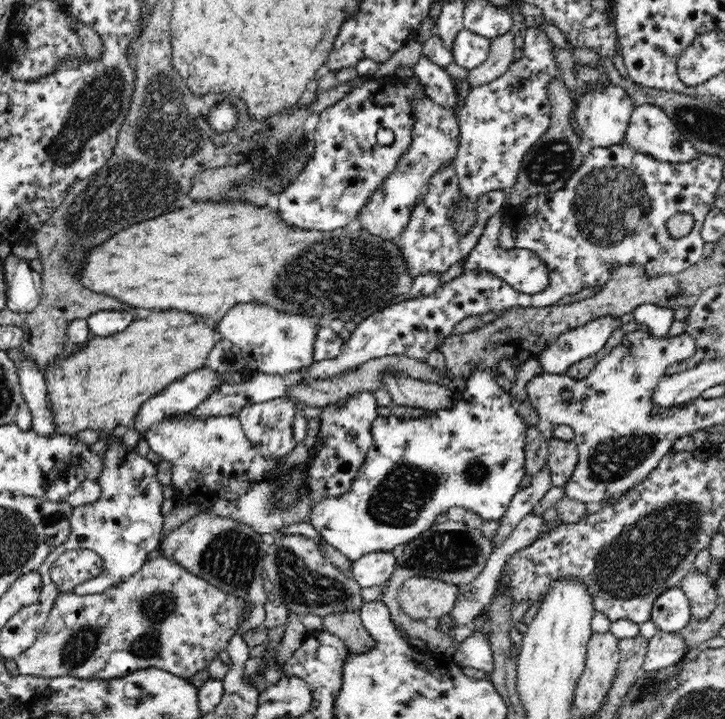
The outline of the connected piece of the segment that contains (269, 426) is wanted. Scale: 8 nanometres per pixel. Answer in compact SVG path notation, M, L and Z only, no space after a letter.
M284 396L282 398L272 398L266 402L254 402L248 406L242 406L238 412L234 412L231 417L240 422L243 437L248 438L254 449L260 452L260 455L274 457L280 459L288 455L298 443L293 433L293 420L300 415L299 412L304 410L300 407L301 400L293 396Z

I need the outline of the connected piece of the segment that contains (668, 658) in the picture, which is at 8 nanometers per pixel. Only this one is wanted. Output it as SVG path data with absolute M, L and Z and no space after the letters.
M660 630L649 639L648 646L642 666L644 673L678 665L688 651L680 635Z

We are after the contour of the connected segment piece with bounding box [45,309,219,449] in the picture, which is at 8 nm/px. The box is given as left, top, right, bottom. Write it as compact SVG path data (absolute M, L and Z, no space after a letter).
M162 310L152 312L144 320L135 320L120 334L110 337L92 337L83 347L72 348L68 358L61 355L46 372L46 387L54 415L56 434L74 435L80 430L90 428L95 431L113 430L120 424L127 426L122 436L124 449L134 449L142 438L142 433L134 426L135 418L141 406L153 396L160 394L168 386L182 380L191 371L203 368L208 356L217 342L215 335L218 325L210 319L202 319L192 312L180 310Z

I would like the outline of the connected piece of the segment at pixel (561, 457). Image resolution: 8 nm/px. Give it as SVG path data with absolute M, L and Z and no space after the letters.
M555 436L548 442L549 460L546 466L550 469L550 484L562 487L564 482L570 480L570 474L574 472L579 460L577 445L573 441L562 441Z

